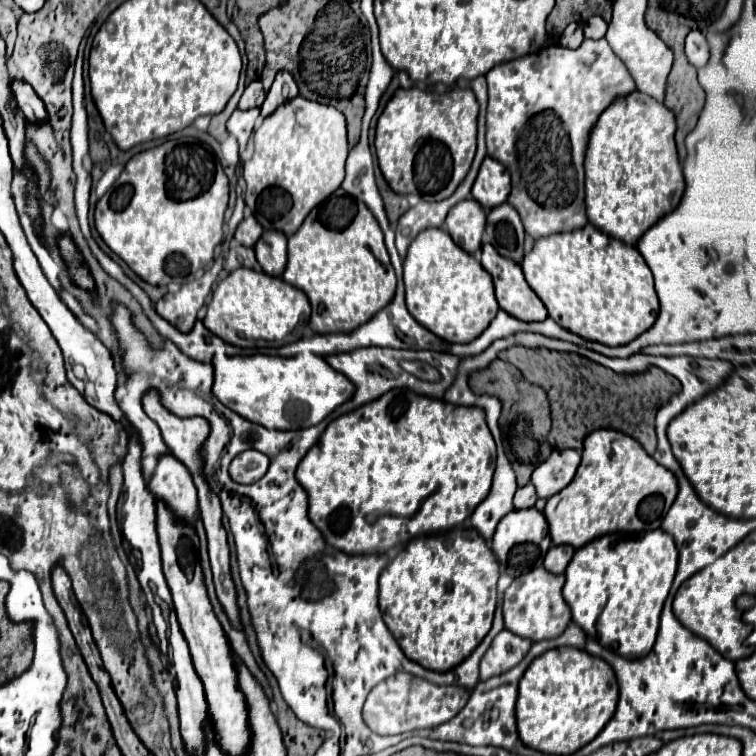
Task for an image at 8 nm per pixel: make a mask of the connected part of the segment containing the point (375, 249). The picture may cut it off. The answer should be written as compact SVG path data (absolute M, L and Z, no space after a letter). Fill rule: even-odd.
M332 193L326 201L322 201L314 211L304 219L302 227L288 237L288 265L282 273L286 283L302 289L312 303L310 327L316 333L348 333L368 319L380 309L384 309L396 291L396 275L390 263L390 255L384 245L384 233L366 207L364 201L354 199L348 193Z

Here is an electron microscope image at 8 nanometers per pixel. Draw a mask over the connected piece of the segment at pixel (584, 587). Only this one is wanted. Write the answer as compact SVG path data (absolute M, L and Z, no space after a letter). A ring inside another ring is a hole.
M662 531L610 533L580 547L566 567L564 599L572 609L572 619L586 631L596 633L598 643L622 657L638 659L650 653L662 605L668 597L678 567L674 539Z

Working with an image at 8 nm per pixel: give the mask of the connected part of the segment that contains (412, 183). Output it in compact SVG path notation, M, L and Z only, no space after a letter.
M418 87L398 89L378 117L374 141L378 165L392 191L418 193L424 201L450 197L468 173L476 153L478 109L472 89L454 89L442 97Z

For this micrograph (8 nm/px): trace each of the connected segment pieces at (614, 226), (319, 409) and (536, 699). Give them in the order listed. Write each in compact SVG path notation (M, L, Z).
M632 91L630 95L620 95L610 107L598 117L596 125L590 131L588 149L586 149L586 211L588 221L596 225L606 235L618 237L628 245L636 245L638 237L652 227L662 215L670 213L682 199L684 193L684 173L678 159L678 149L674 141L676 119L664 103L658 103L654 97Z
M216 353L214 367L214 397L242 415L244 419L264 425L268 429L306 429L320 423L332 413L348 395L352 395L352 383L332 369L320 355L306 353L296 357L278 355L224 355Z
M576 647L550 649L536 657L520 679L516 703L520 739L544 753L570 755L604 729L616 711L618 695L616 673L604 659Z

